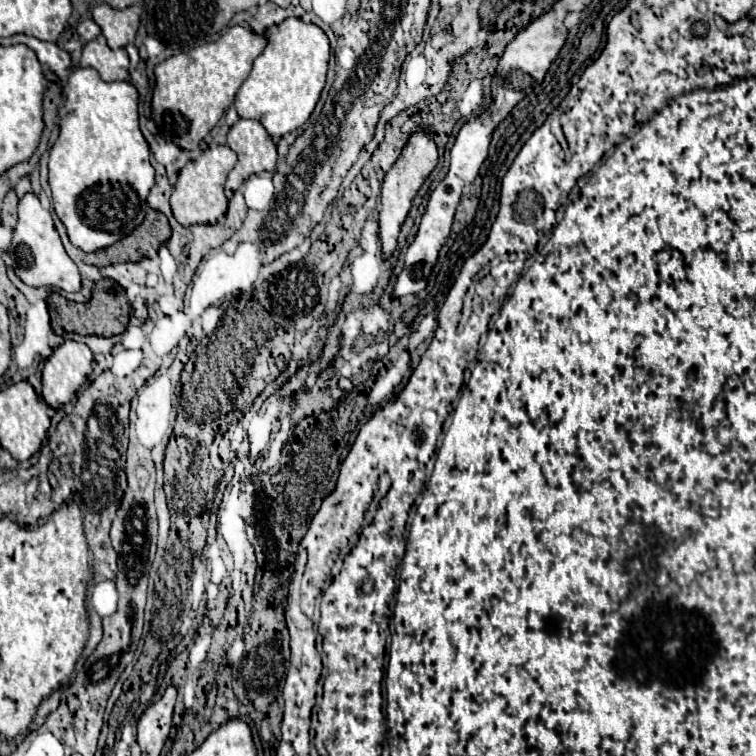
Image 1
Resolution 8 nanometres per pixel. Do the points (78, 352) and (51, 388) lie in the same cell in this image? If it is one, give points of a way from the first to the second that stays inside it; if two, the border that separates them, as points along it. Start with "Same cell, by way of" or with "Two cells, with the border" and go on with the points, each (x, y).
Same cell, by way of (66, 372)

